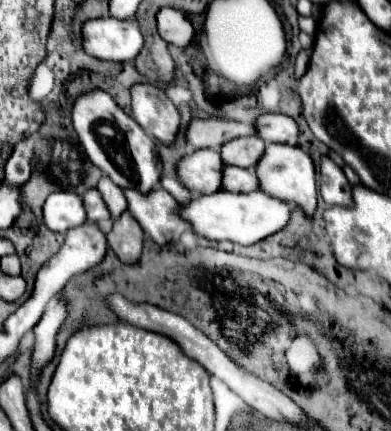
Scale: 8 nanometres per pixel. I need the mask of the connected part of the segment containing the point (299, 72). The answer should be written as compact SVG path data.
M307 48L307 50L303 50L303 52L297 54L297 62L295 62L295 76L297 78L301 78L305 74L309 58L311 58L311 52L313 52L313 48Z

